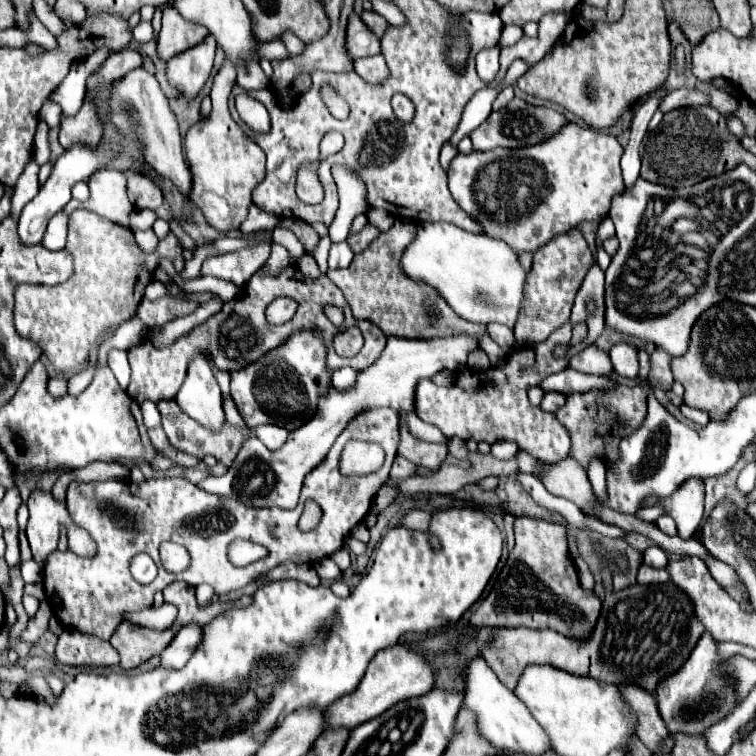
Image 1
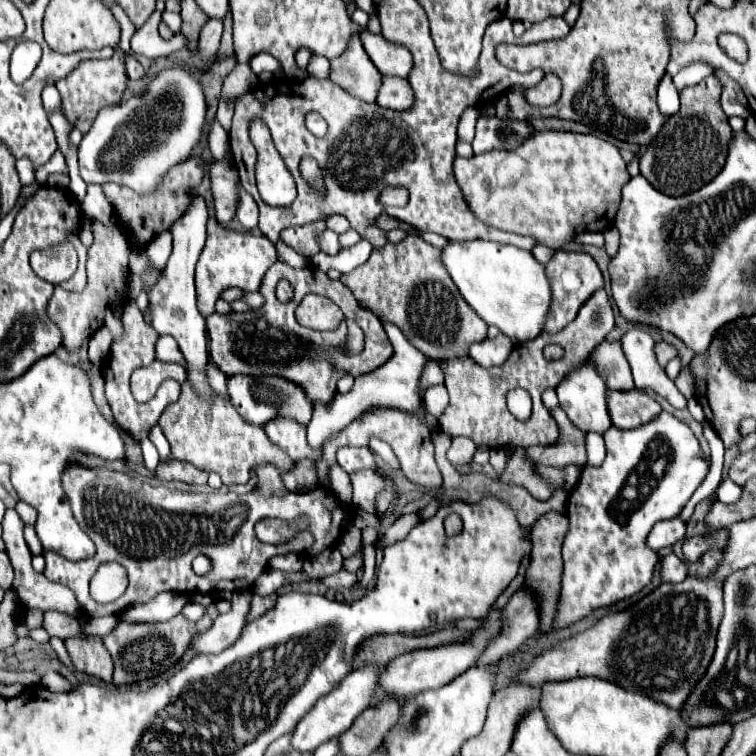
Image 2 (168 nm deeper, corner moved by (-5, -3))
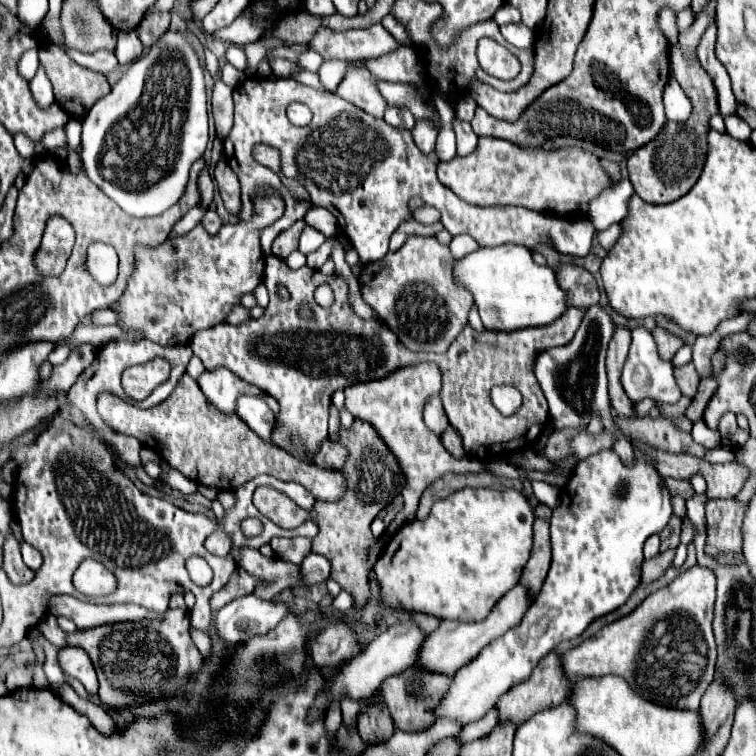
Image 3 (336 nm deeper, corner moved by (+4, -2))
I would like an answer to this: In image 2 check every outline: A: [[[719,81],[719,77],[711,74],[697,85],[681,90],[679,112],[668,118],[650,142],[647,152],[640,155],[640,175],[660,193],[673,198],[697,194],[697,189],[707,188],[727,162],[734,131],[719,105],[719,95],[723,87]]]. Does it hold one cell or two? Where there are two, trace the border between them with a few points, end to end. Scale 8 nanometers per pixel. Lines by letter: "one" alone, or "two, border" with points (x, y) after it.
A: one

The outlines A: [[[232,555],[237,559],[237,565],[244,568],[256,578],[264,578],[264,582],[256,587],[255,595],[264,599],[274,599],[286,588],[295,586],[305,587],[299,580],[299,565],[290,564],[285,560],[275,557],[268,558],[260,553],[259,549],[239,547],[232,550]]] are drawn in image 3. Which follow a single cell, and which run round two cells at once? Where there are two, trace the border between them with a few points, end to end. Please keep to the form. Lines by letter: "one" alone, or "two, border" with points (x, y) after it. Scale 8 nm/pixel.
A: one

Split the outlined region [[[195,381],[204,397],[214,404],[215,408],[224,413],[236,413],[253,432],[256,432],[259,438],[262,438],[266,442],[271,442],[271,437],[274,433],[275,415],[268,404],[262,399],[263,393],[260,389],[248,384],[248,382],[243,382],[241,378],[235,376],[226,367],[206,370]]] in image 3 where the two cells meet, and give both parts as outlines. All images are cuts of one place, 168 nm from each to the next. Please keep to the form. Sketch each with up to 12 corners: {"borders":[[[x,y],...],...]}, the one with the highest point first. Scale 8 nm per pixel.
{"borders":[[[226,367],[206,370],[195,381],[204,397],[224,413],[235,413],[241,394],[260,389]],[[241,394],[235,413],[271,442],[275,415],[262,397]]]}

